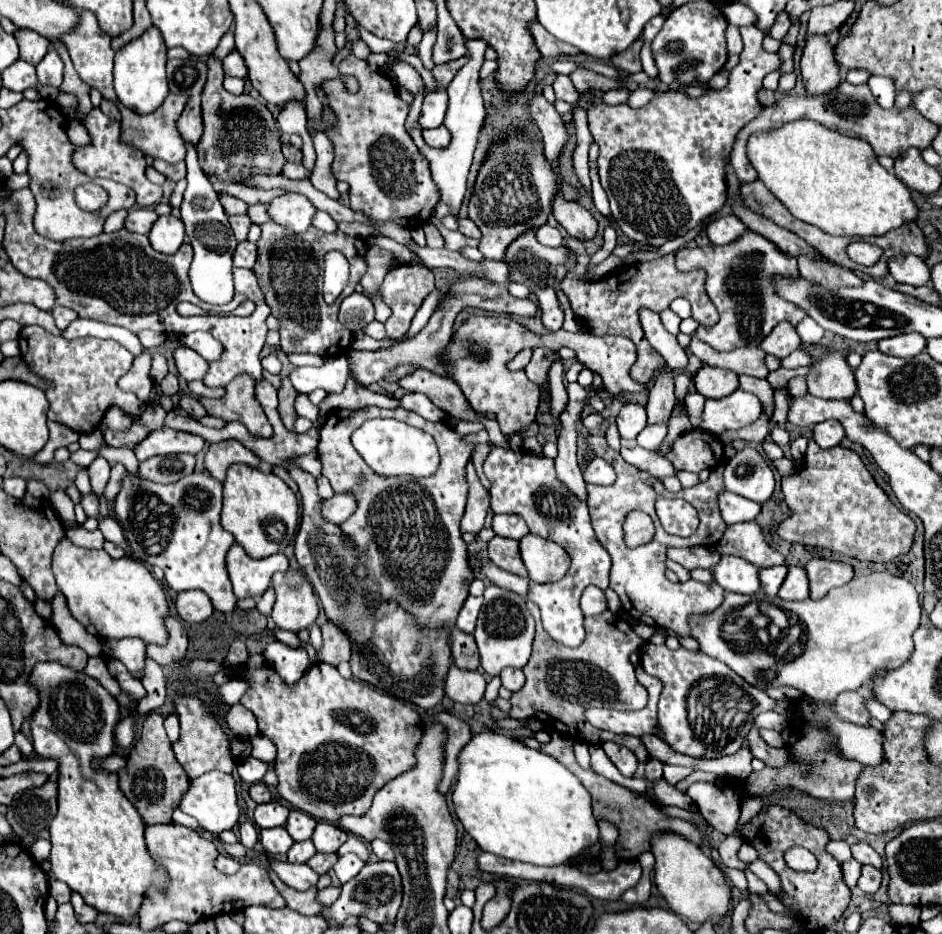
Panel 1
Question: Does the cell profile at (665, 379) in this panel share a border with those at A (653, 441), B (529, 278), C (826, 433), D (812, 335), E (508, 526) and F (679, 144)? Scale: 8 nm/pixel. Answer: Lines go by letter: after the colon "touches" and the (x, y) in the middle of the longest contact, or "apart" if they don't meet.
A: touches (657, 421)
B: apart
C: apart
D: apart
E: apart
F: apart

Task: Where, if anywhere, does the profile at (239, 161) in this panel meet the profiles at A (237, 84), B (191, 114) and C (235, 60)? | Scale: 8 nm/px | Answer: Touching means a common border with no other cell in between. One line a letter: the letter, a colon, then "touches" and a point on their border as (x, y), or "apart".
A: touches (227, 90)
B: touches (203, 129)
C: touches (222, 68)

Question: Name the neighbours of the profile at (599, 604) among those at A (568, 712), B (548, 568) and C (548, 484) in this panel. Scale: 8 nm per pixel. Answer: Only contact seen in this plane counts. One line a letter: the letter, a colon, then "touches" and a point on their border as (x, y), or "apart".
A: touches (594, 615)
B: apart
C: touches (581, 595)

